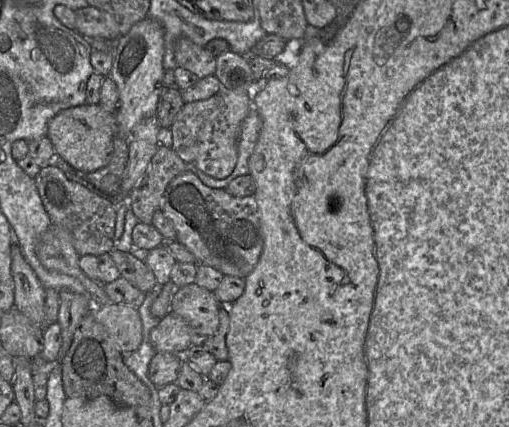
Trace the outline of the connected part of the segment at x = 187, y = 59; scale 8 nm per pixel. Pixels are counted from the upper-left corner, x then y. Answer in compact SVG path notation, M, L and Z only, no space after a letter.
M186 37L176 40L174 59L176 66L187 69L198 79L214 75L216 70L216 58Z

